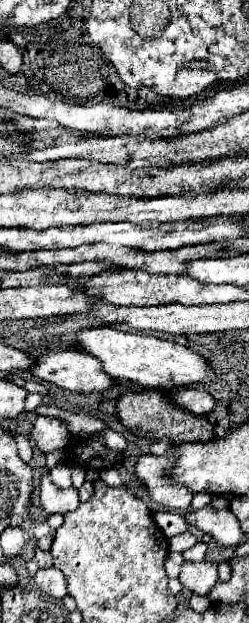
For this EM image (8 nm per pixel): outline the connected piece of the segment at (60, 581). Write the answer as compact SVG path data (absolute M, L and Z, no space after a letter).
M42 568L36 572L34 582L38 590L46 596L50 596L54 602L62 602L62 598L68 594L66 590L66 578L58 568Z

